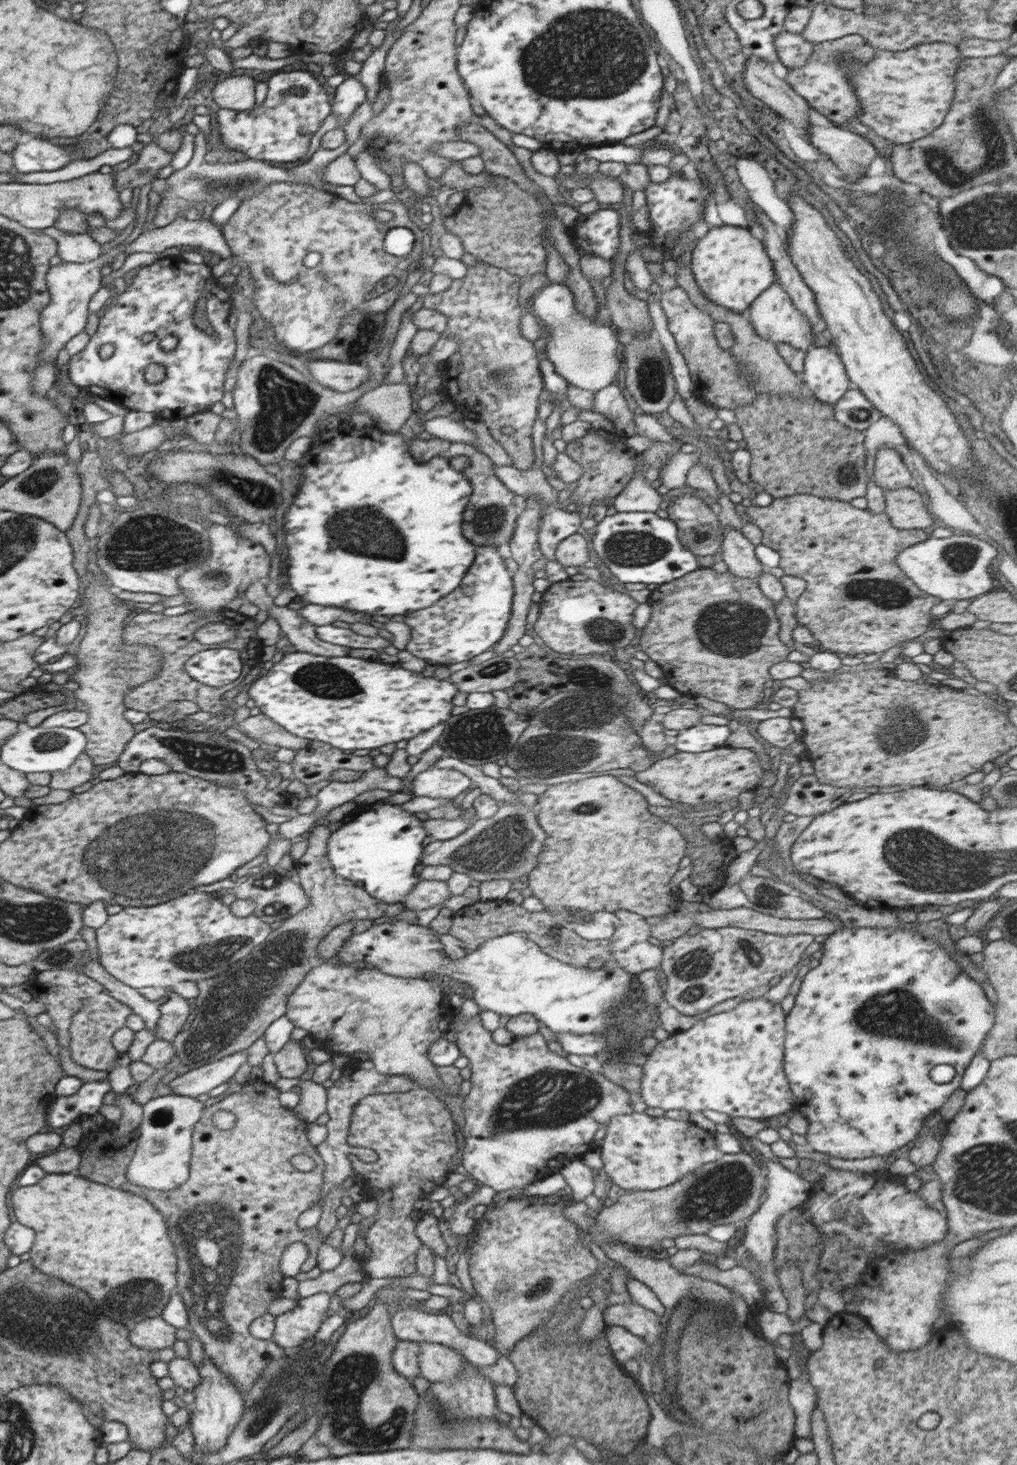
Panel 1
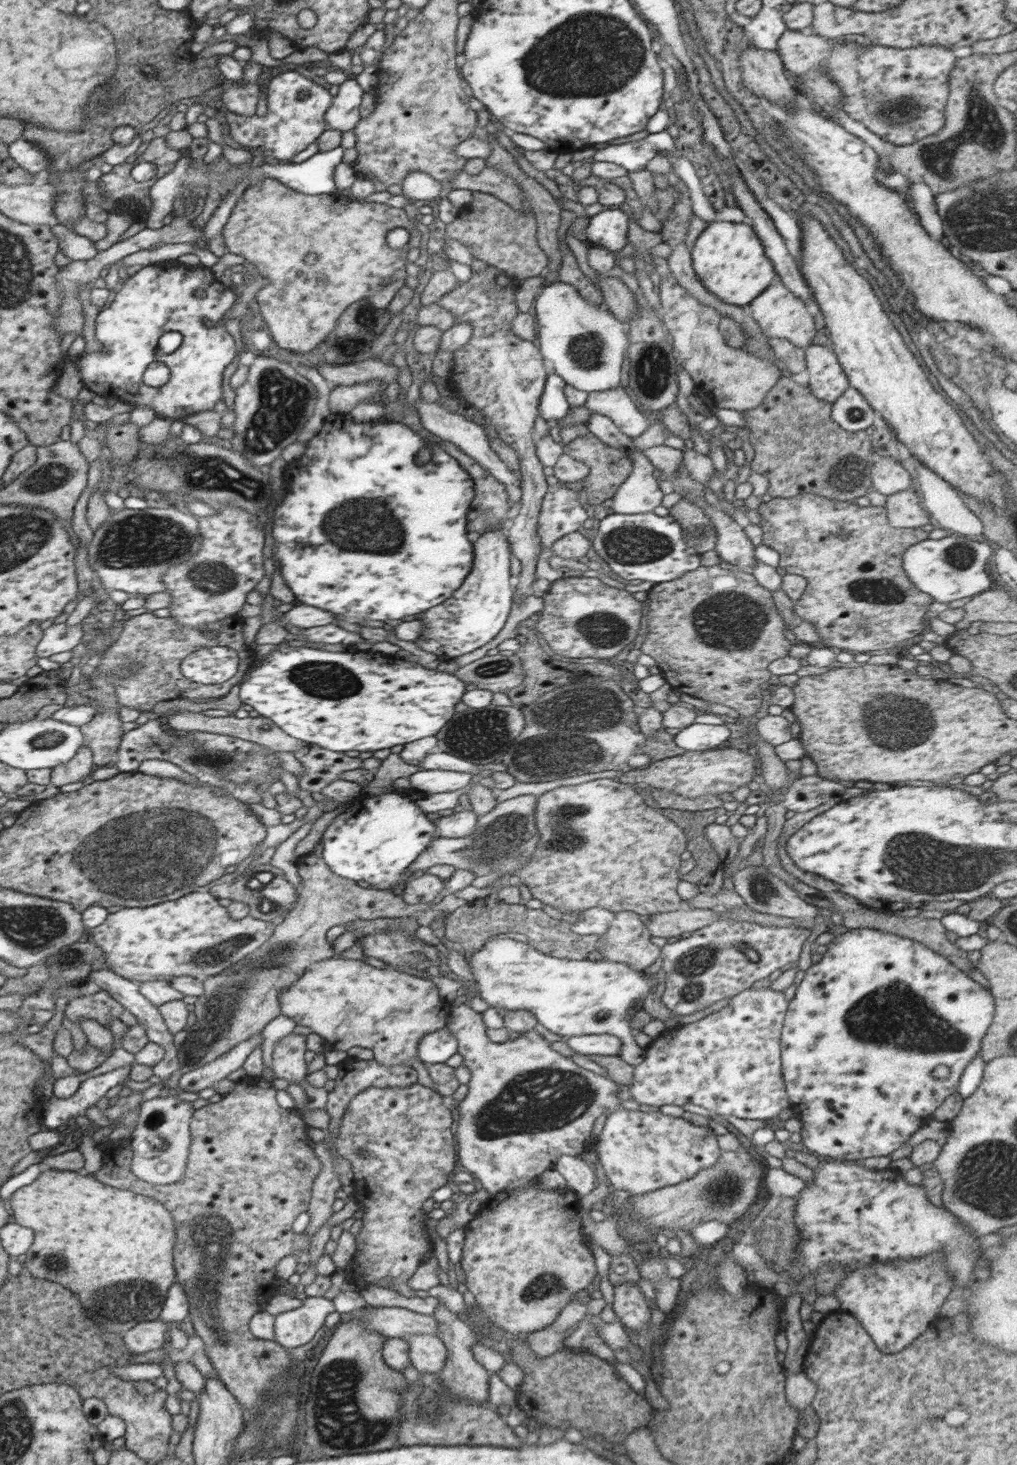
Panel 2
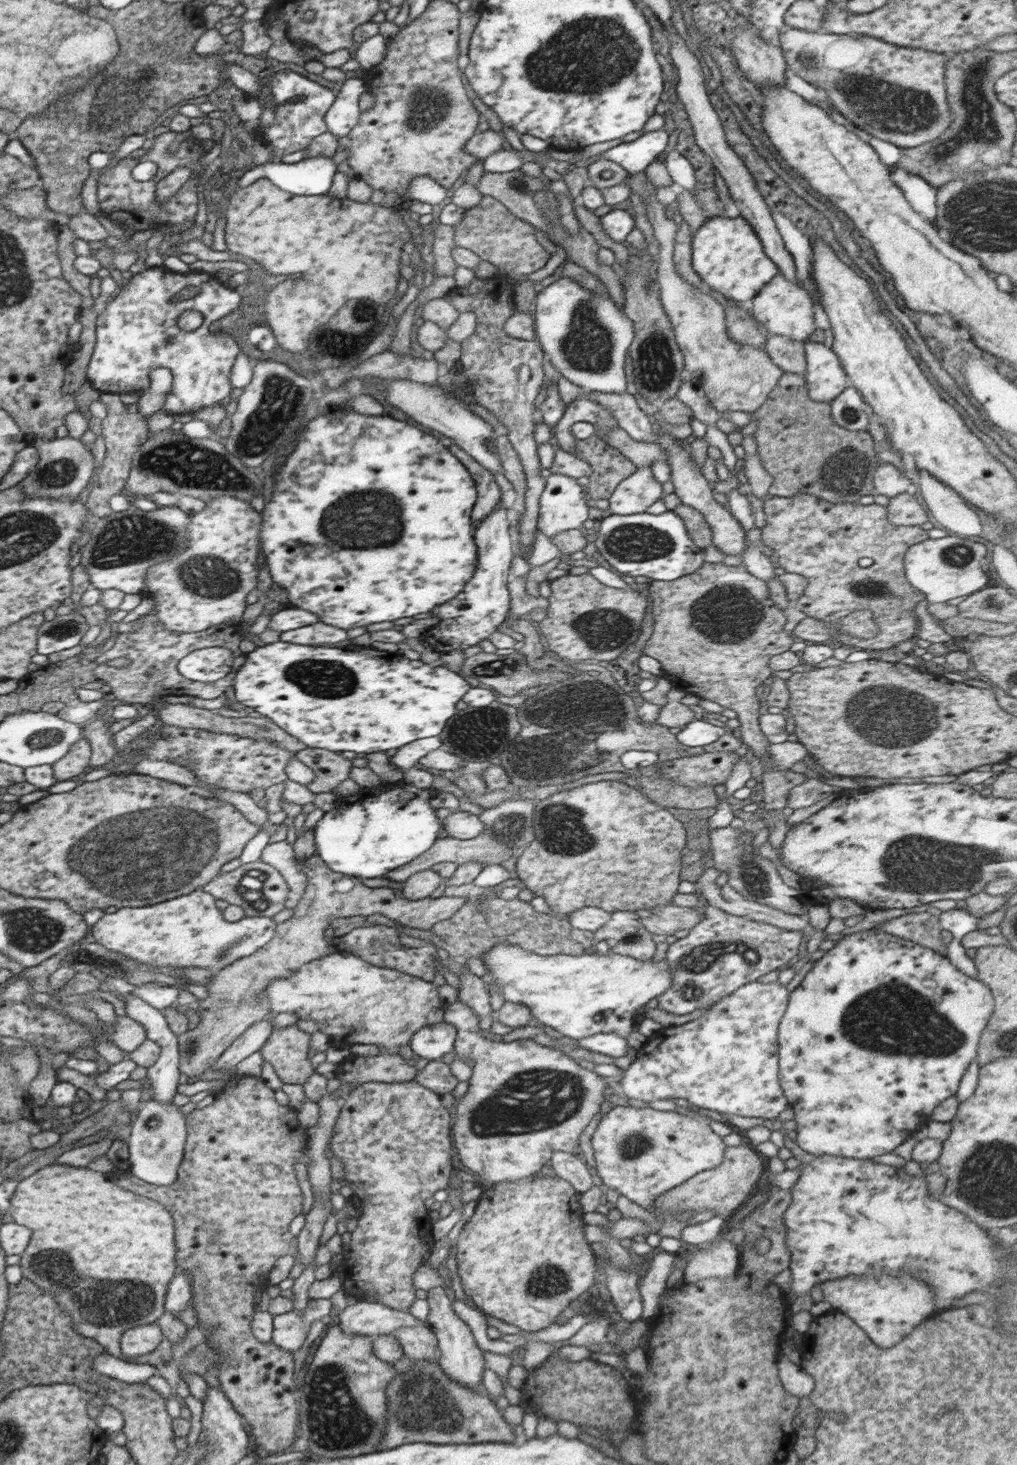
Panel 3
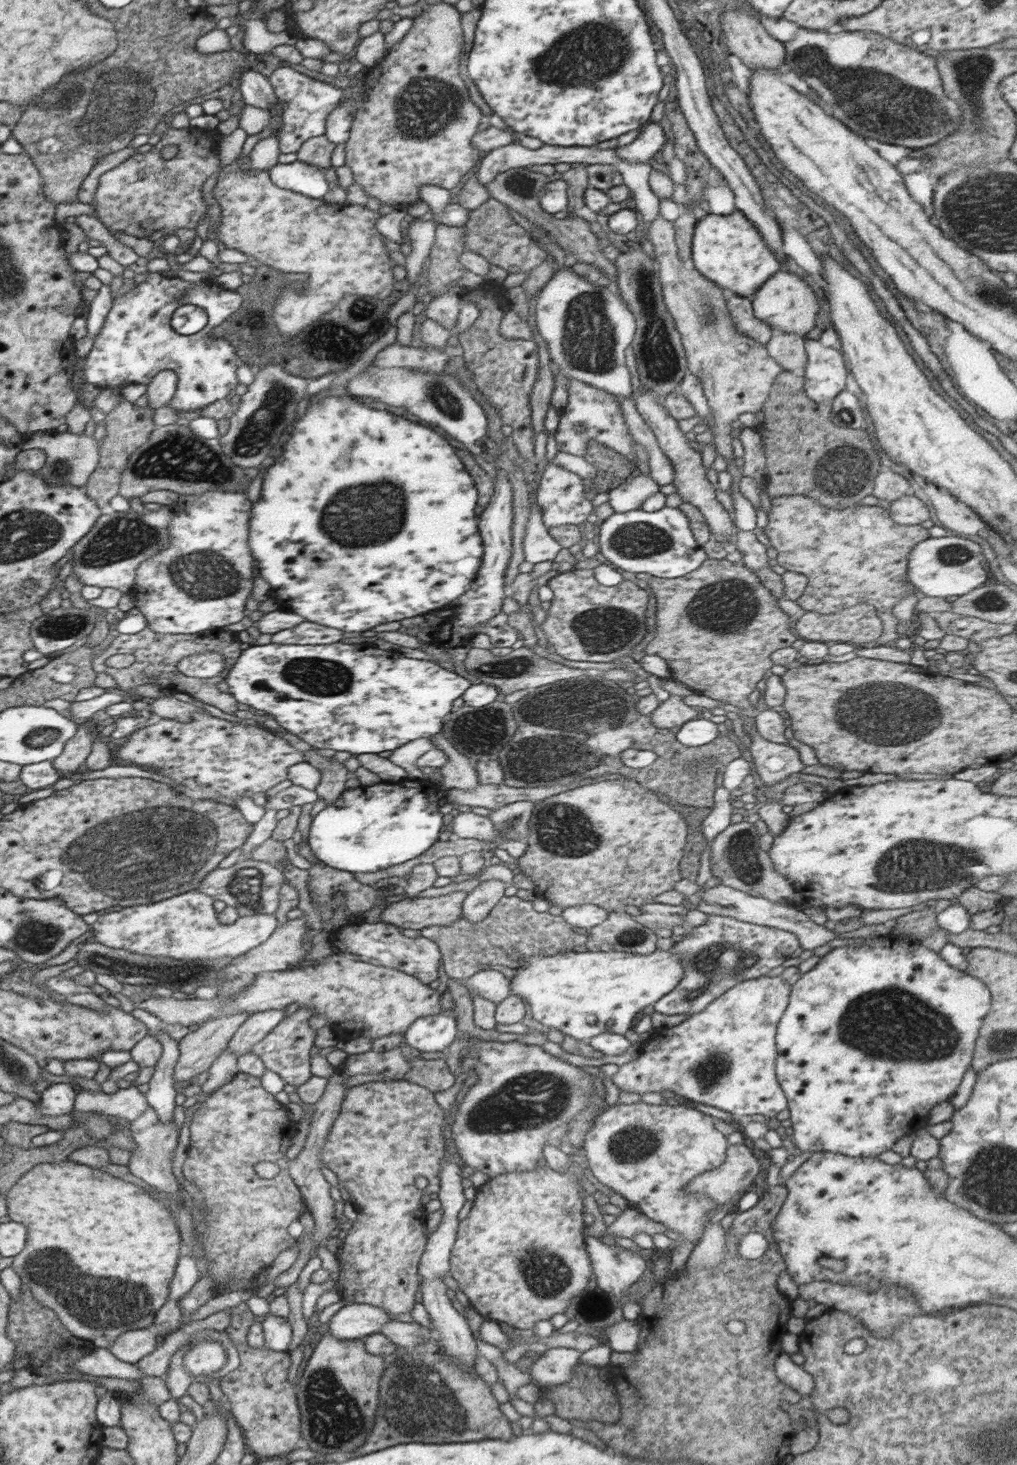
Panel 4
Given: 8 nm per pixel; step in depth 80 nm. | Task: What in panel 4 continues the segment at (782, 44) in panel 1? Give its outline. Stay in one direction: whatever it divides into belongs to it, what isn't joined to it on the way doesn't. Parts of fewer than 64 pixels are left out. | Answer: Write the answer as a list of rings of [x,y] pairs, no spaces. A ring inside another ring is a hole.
[[[799,28],[795,34],[792,40],[783,43],[786,65],[810,84],[821,97],[824,109],[856,134],[906,148],[923,149],[942,140],[959,127],[961,109],[954,100],[946,97],[935,54],[920,53],[870,31]]]

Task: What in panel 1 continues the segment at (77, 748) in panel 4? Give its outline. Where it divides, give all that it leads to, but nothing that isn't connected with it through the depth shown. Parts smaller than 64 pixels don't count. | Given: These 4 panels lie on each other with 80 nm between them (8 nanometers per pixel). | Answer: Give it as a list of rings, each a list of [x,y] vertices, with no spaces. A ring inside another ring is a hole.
[[[82,753],[70,768],[51,774],[50,789],[68,790],[93,782],[94,764],[90,755]]]

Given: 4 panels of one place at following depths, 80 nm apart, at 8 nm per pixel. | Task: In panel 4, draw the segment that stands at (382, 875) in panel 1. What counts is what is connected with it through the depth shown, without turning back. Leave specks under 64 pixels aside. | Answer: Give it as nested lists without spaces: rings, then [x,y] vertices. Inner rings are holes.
[[[429,779],[344,790],[334,804],[312,819],[307,842],[314,856],[335,870],[378,872],[413,860],[433,847],[444,830],[444,814],[438,810],[444,797],[440,784]]]

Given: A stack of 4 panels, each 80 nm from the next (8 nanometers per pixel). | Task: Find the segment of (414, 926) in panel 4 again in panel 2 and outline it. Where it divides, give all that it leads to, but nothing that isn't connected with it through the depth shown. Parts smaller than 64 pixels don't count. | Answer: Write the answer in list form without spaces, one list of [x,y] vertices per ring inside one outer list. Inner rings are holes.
[[[320,842],[308,855],[300,858],[298,873],[301,878],[301,886],[298,891],[298,899],[291,911],[287,912],[285,919],[275,926],[275,932],[265,942],[264,947],[254,950],[246,955],[240,962],[236,962],[220,975],[205,978],[205,994],[196,1002],[192,1009],[191,1021],[184,1030],[177,1032],[173,1038],[173,1044],[177,1049],[179,1061],[185,1070],[204,1066],[218,1057],[226,1054],[231,1048],[238,1046],[243,1040],[263,1031],[263,1028],[277,1016],[281,1015],[280,1004],[278,1004],[278,993],[283,988],[292,986],[305,971],[310,963],[326,960],[334,955],[332,945],[326,941],[326,932],[334,926],[345,925],[347,922],[362,920],[374,920],[374,918],[402,918],[402,916],[416,918],[420,927],[429,926],[435,918],[446,916],[467,904],[467,901],[458,898],[453,893],[447,892],[441,902],[434,904],[408,904],[401,896],[394,895],[390,890],[376,890],[363,888],[356,881],[342,878],[333,874],[325,861],[322,859],[322,846]]]

